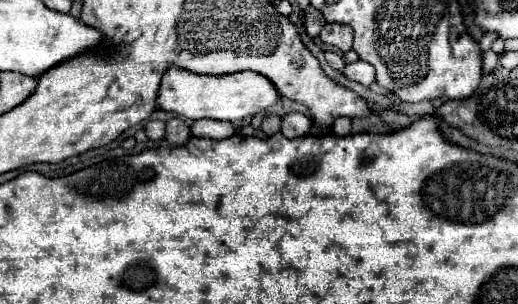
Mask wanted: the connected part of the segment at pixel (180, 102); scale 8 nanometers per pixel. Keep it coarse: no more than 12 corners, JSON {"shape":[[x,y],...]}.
{"shape":[[168,68],[158,108],[242,122],[280,100],[256,72]]}

